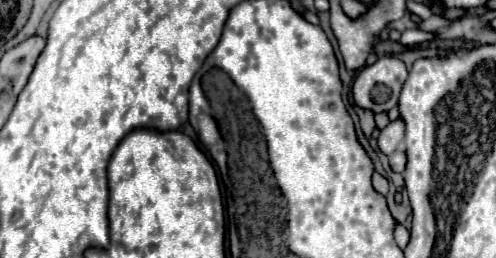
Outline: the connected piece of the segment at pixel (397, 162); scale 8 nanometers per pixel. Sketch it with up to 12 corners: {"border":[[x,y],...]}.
{"border":[[398,149],[390,157],[394,173],[402,173],[406,165],[404,149]]}

